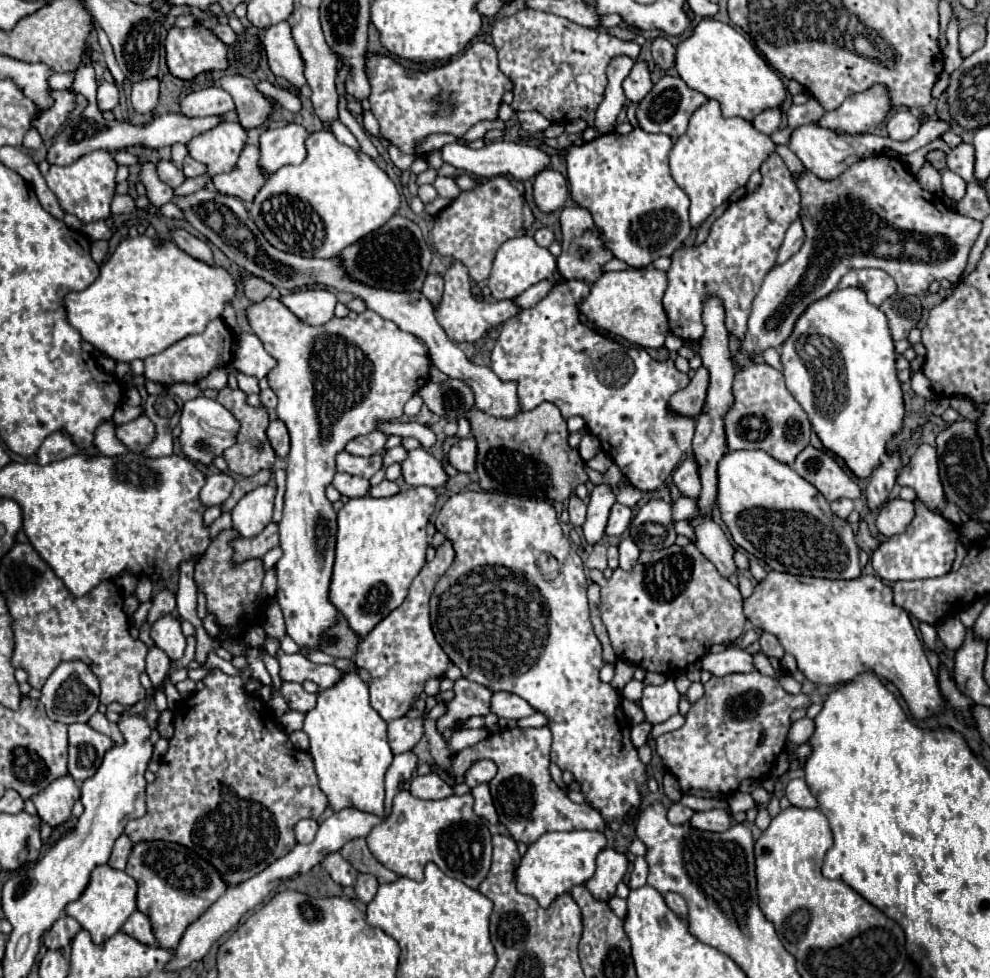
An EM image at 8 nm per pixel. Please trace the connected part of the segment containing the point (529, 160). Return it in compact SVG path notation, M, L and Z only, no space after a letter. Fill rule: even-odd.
M494 141L482 149L470 149L468 145L452 143L442 147L442 161L456 167L458 171L468 171L474 177L496 177L496 175L514 175L516 179L532 179L542 169L548 167L548 155L538 147L530 147L524 143L510 143L510 141Z

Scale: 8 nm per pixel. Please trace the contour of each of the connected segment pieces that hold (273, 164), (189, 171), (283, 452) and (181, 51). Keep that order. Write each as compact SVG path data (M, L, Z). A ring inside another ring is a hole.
M290 123L280 129L266 129L260 135L262 175L270 177L284 165L300 165L306 159L306 137L308 131L298 123Z
M192 157L184 159L184 175L186 177L200 177L206 173L206 165L200 161L194 161Z
M274 419L274 421L270 421L266 435L268 435L268 441L270 441L274 453L280 457L286 457L290 451L290 437L286 433L286 425L282 425L282 421Z
M194 25L194 27L172 27L166 35L164 41L166 47L166 63L172 75L180 79L194 79L202 71L222 71L228 67L228 57L226 57L226 45L204 25Z

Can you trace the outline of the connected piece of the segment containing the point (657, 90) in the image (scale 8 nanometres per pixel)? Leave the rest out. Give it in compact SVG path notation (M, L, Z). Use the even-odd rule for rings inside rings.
M664 75L654 87L652 91L638 103L636 109L636 119L638 119L638 127L648 131L648 133L666 133L668 137L672 137L674 141L686 131L688 127L688 119L690 115L708 101L706 95L702 95L700 91L690 89L680 77L672 77L672 75Z

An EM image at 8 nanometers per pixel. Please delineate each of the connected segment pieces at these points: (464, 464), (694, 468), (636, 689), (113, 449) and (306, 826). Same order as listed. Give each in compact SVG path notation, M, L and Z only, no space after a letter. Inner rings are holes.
M466 437L466 439L460 439L456 445L452 445L452 449L448 453L448 463L456 471L470 473L470 471L474 471L474 457L476 457L474 437Z
M688 455L680 465L678 469L674 471L674 483L678 485L680 493L690 497L690 499L698 499L700 495L700 473L698 473L698 463L694 459L694 455Z
M632 679L632 681L630 681L626 687L624 687L622 695L624 695L624 699L630 699L630 701L638 701L638 699L642 697L642 689L644 689L644 683L640 683L640 681Z
M102 423L96 427L94 431L94 447L108 455L108 457L116 457L116 455L126 455L128 449L126 445L116 437L115 430L117 425L114 423Z
M302 819L294 827L298 843L312 843L316 837L316 831L318 831L318 823L314 819Z

